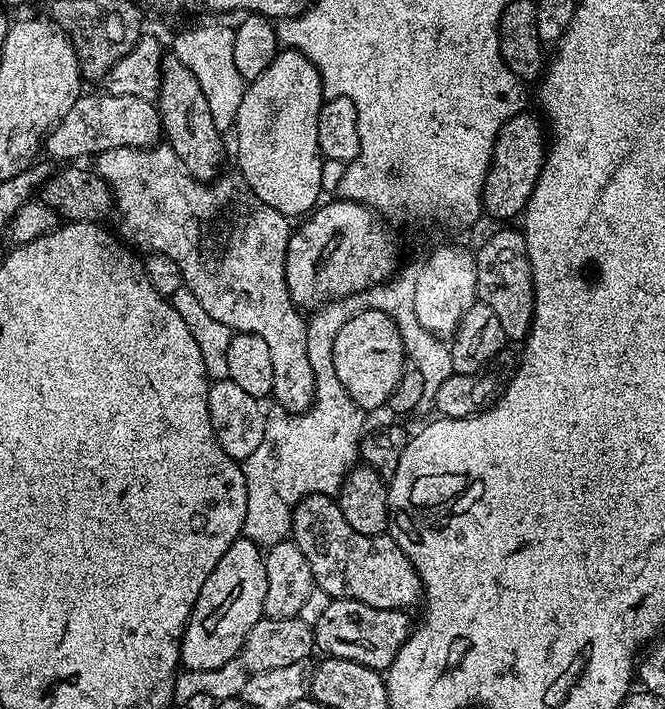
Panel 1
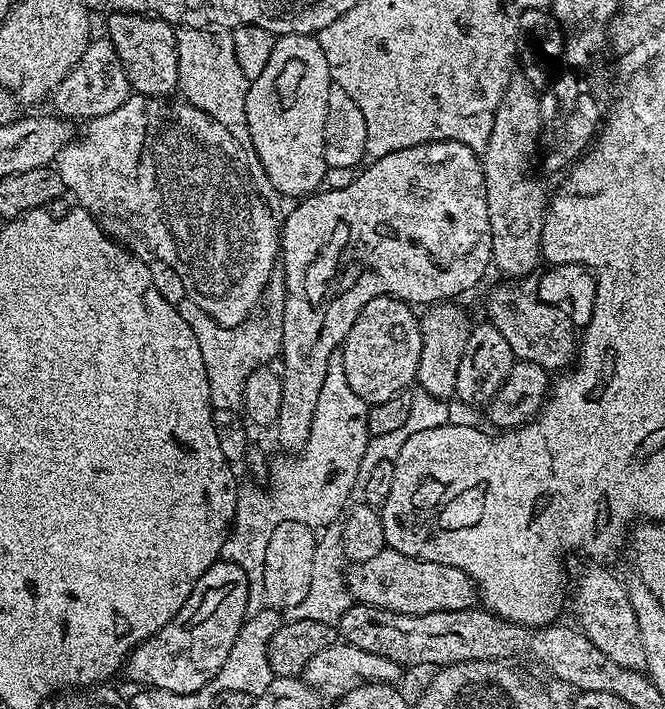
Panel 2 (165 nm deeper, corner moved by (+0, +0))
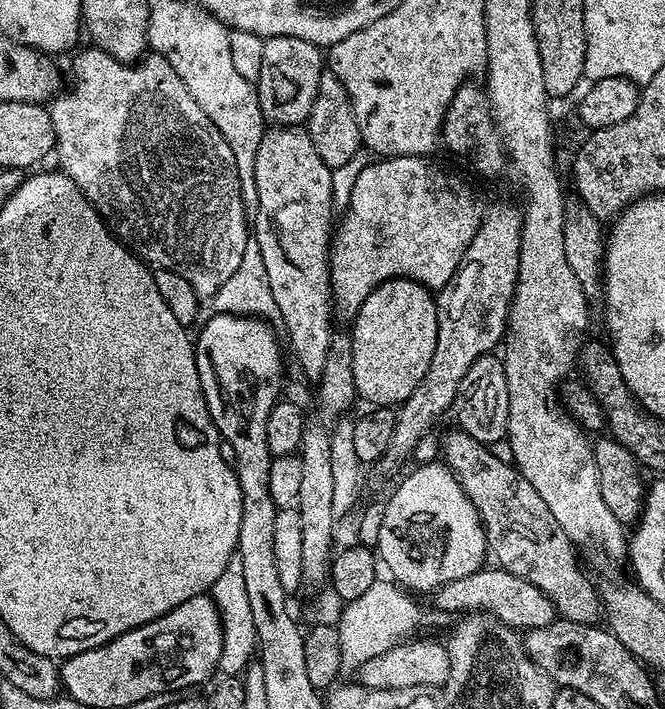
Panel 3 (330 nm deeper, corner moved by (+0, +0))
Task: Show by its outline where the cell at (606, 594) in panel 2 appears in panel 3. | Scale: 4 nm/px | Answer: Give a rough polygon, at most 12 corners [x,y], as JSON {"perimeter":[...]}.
{"perimeter":[[453,430],[442,460],[499,567],[596,624],[594,580],[515,464]]}

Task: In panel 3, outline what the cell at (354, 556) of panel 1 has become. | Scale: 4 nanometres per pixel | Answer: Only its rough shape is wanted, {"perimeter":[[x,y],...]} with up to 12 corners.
{"perimeter":[[499,566],[435,589],[444,612],[488,612],[517,630],[546,626],[556,607]]}

